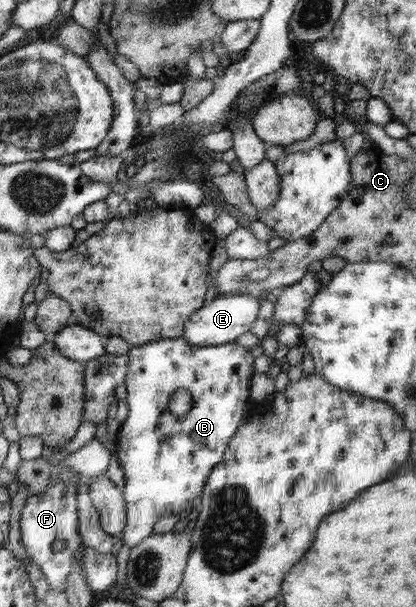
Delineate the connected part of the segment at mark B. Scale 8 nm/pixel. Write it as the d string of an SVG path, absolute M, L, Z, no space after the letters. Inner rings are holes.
M184 338L162 339L142 346L133 346L127 354L129 358L129 373L124 386L127 396L128 415L121 423L114 442L114 455L124 468L126 486L125 501L128 511L128 527L122 534L123 543L130 549L138 546L144 538L152 535L153 526L162 516L162 508L182 510L192 504L204 492L208 484L208 476L216 464L224 459L224 453L229 449L230 440L242 420L248 402L248 386L254 374L252 362L254 356L238 343L231 342L218 346L191 345ZM178 387L185 387L190 392L191 410L184 418L176 418L168 409L170 396Z

